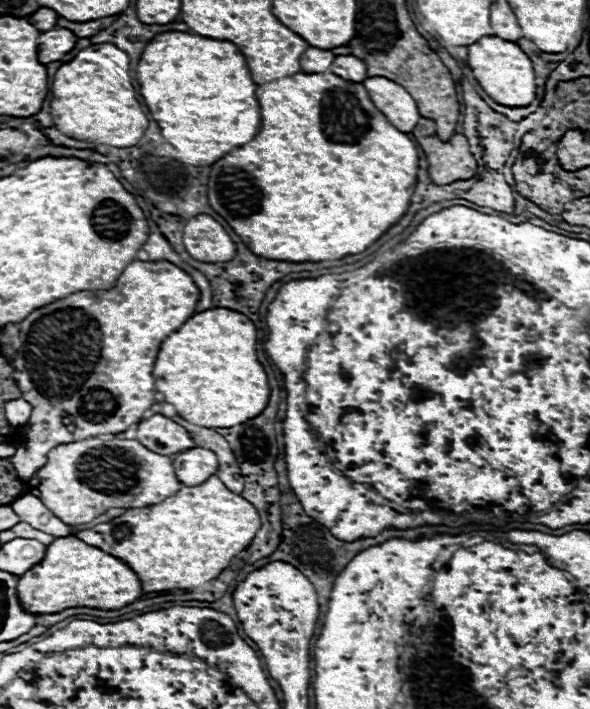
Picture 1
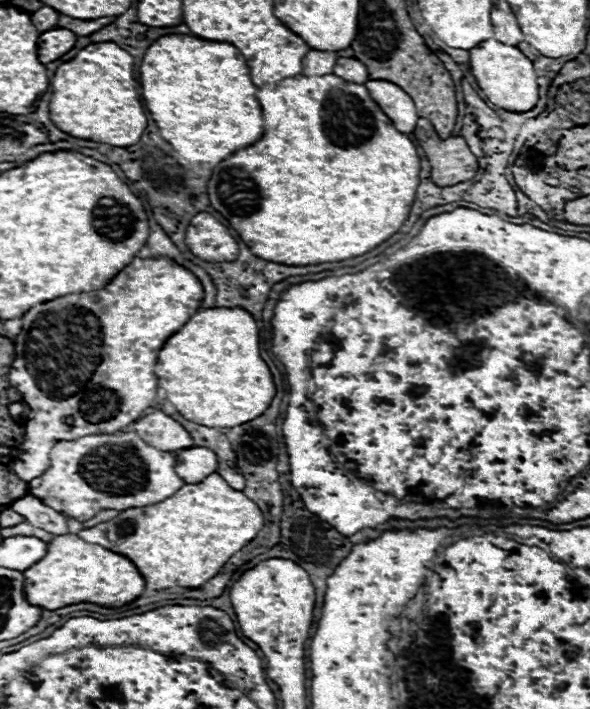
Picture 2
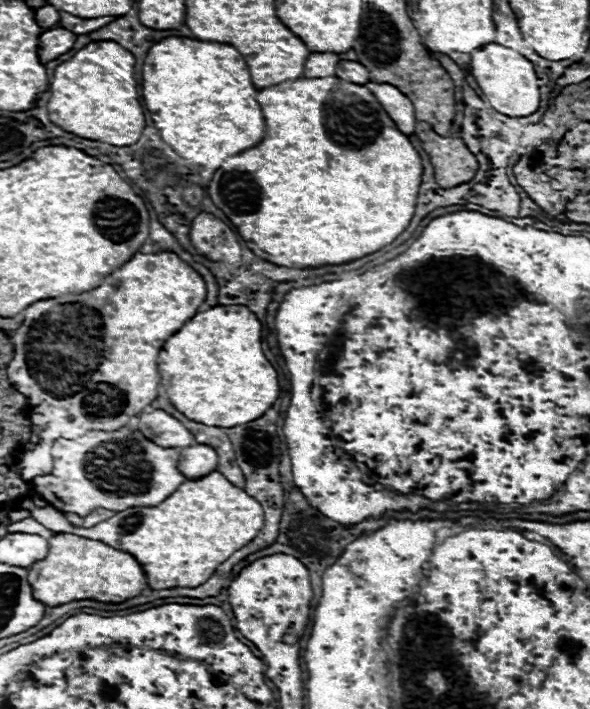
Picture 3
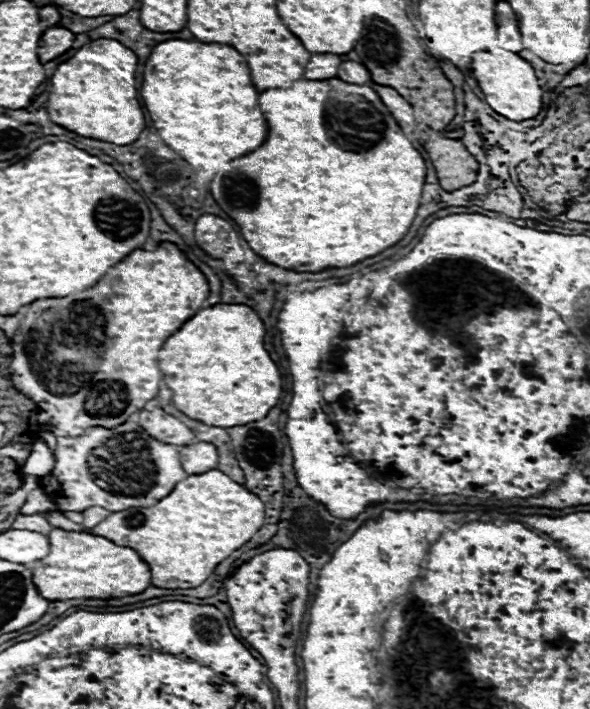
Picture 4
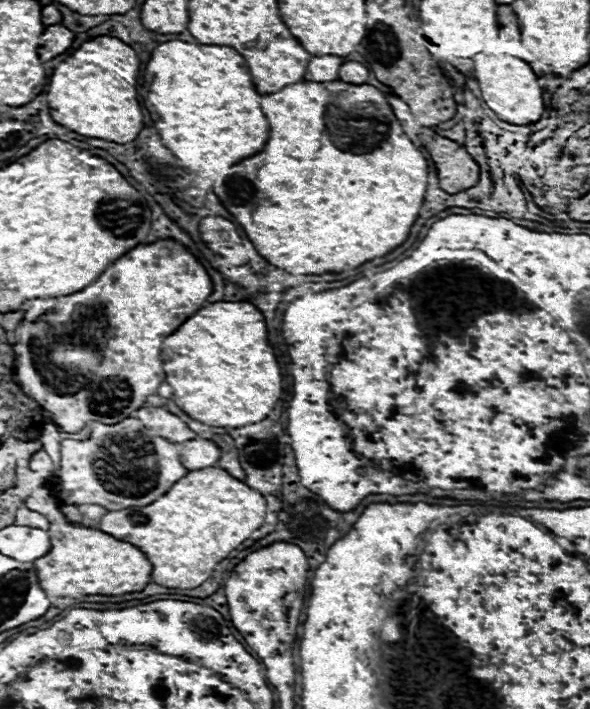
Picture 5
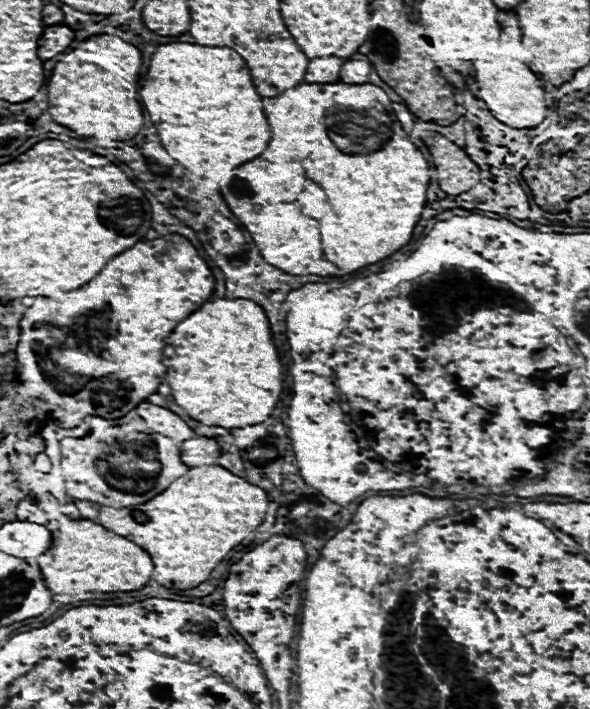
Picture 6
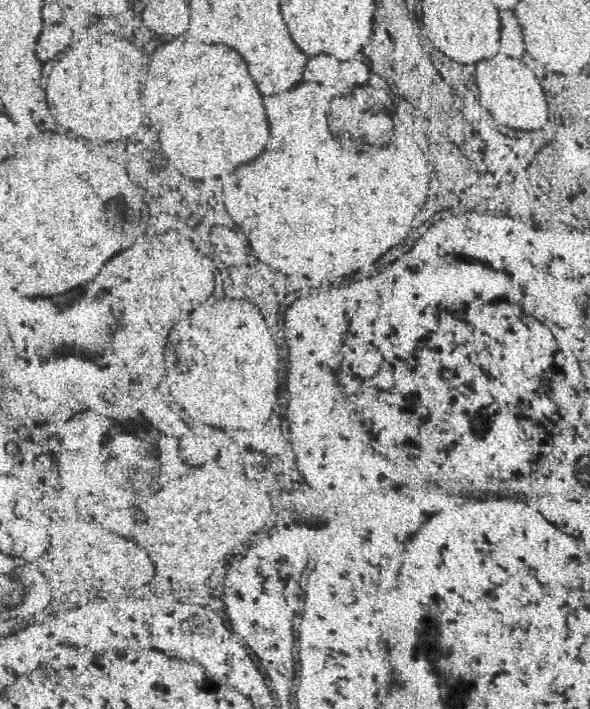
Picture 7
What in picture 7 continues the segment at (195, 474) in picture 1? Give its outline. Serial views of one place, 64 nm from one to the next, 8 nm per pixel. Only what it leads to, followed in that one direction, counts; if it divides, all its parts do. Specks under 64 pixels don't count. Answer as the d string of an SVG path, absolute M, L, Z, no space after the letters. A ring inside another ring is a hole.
M192 436L184 438L180 444L180 458L188 466L200 466L200 464L210 464L216 462L218 458L218 446L212 438L208 436Z

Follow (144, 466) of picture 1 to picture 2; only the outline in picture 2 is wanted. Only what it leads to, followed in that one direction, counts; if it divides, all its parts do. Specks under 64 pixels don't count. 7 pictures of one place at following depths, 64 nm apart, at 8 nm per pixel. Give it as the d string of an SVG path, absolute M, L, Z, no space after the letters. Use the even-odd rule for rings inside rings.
M116 432L116 434L94 434L94 436L82 436L78 440L60 440L52 452L50 452L50 468L28 482L28 490L40 498L46 506L52 506L62 516L78 518L80 522L96 516L104 508L112 510L128 510L128 508L140 508L140 506L152 506L168 496L172 496L180 486L184 486L184 480L174 472L176 458L172 452L160 452L148 444L142 442L142 438L134 432ZM74 464L82 466L82 480L76 478Z

